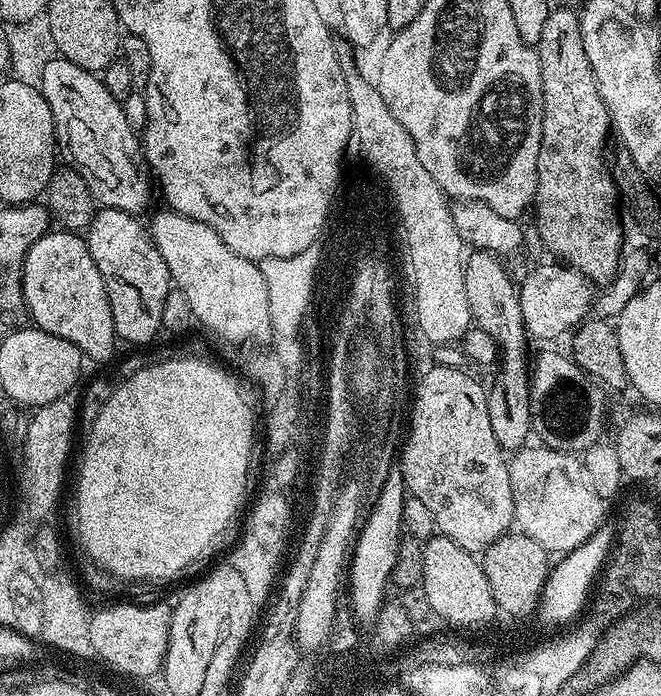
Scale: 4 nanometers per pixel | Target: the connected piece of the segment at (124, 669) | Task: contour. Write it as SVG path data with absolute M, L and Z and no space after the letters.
M116 602L114 611L96 616L96 624L92 624L92 644L96 644L96 648L108 656L108 661L116 660L116 665L120 664L115 670L117 673L139 678L154 676L164 667L171 621L169 605L144 604L139 608L136 604Z

